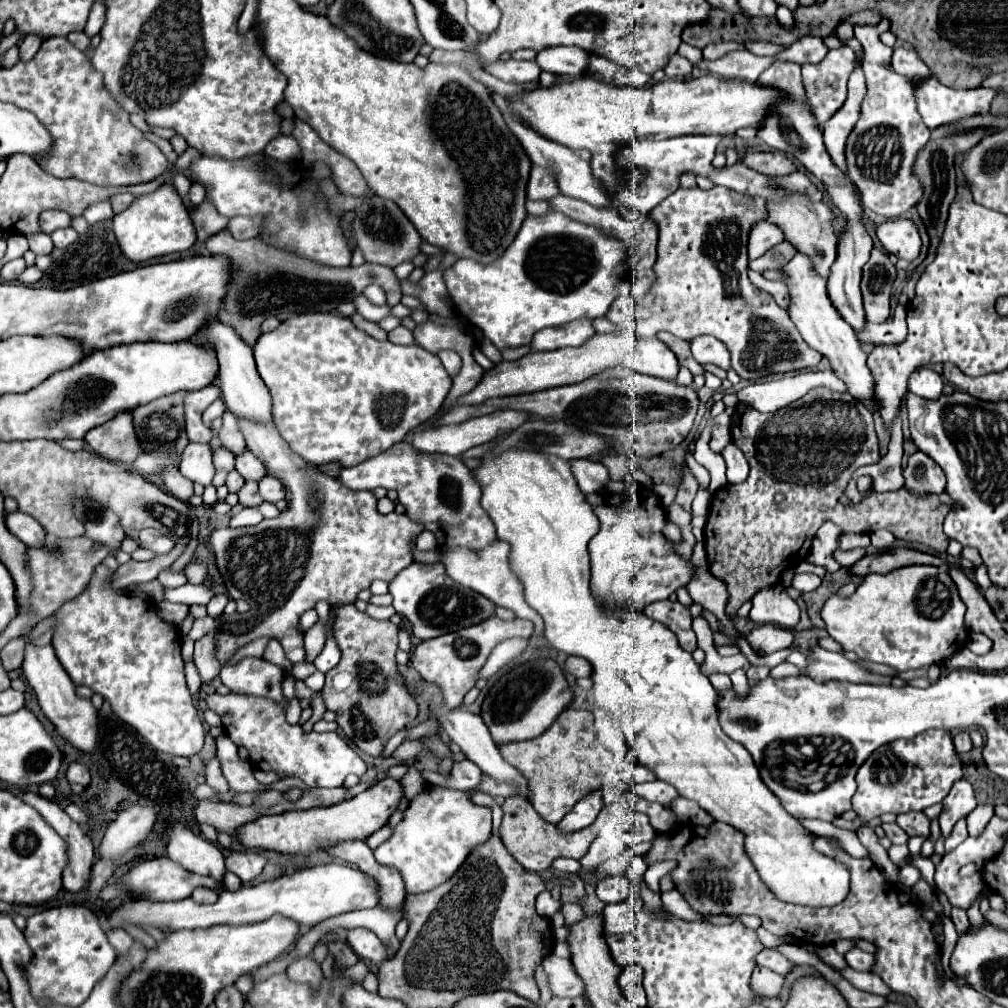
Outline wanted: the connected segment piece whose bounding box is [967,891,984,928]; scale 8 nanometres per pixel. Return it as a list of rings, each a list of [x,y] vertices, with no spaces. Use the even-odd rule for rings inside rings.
[[[984,891],[983,893],[980,892],[977,900],[973,903],[970,909],[967,910],[969,921],[971,922],[971,924],[973,924],[973,926],[975,926],[975,928],[978,928],[984,922],[984,916],[979,909],[980,902],[983,898],[984,898]]]

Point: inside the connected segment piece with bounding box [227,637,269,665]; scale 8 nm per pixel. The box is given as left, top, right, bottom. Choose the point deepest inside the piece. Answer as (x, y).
(256, 648)

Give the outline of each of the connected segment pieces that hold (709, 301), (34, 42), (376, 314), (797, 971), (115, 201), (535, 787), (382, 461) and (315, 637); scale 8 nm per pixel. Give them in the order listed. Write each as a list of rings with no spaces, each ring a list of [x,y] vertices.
[[[713,186],[711,190],[679,188],[655,206],[647,218],[659,228],[659,256],[655,262],[657,284],[645,294],[643,302],[635,304],[635,322],[641,336],[655,336],[661,330],[667,330],[683,340],[691,340],[699,334],[711,334],[727,346],[731,352],[731,368],[745,380],[759,380],[769,374],[803,370],[819,364],[821,354],[803,342],[789,314],[769,292],[751,284],[747,276],[747,238],[751,226],[767,218],[767,202],[763,198],[743,198],[725,186]]]
[[[27,34],[21,44],[19,44],[19,56],[21,60],[31,60],[35,56],[35,52],[41,46],[41,38],[37,34]]]
[[[359,294],[359,298],[353,298],[353,304],[357,306],[357,312],[359,312],[363,318],[371,320],[371,322],[379,322],[381,318],[389,316],[389,306],[387,306],[387,304],[385,304],[385,306],[375,306],[375,304],[371,304],[363,294]]]
[[[796,965],[794,969],[785,976],[785,982],[782,986],[780,998],[787,1000],[789,998],[790,987],[798,978],[807,974],[820,975],[812,966],[809,965]]]
[[[115,194],[115,196],[111,196],[111,198],[109,198],[109,202],[111,202],[111,206],[113,206],[113,212],[115,212],[115,214],[119,214],[121,210],[125,210],[133,200],[135,200],[135,196],[133,196],[133,194]]]
[[[567,708],[559,718],[537,738],[519,740],[499,746],[503,758],[519,768],[529,780],[529,802],[547,822],[561,822],[561,818],[587,796],[601,788],[603,778],[611,766],[611,752],[597,748],[593,714],[589,710]]]
[[[399,442],[375,458],[343,468],[339,480],[351,490],[373,490],[377,486],[397,490],[399,502],[405,506],[407,516],[435,534],[439,550],[455,546],[483,550],[497,540],[495,524],[491,518],[487,518],[487,512],[479,504],[481,488],[471,476],[471,470],[459,458],[445,454],[423,454],[413,450],[407,442]]]
[[[317,620],[317,624],[313,626],[313,630],[305,632],[305,660],[313,662],[315,656],[323,650],[325,640],[327,640],[327,624],[323,620]]]

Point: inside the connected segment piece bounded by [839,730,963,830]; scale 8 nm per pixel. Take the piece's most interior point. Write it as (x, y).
(905, 775)

